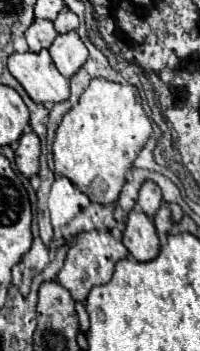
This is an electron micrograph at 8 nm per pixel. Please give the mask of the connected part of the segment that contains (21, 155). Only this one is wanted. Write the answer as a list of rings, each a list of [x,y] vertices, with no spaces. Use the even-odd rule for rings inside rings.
[[[26,132],[16,148],[16,166],[24,178],[32,178],[38,174],[38,158],[40,158],[40,140],[34,132]]]

